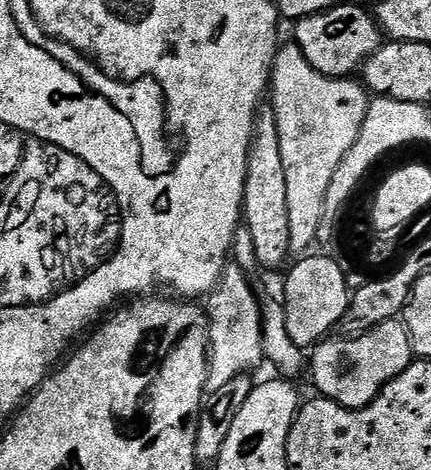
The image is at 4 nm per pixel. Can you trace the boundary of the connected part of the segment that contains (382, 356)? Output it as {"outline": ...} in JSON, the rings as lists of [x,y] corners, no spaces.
{"outline":[[[393,320],[390,322],[383,322],[381,326],[375,326],[374,329],[368,330],[364,334],[358,335],[357,338],[344,338],[340,342],[332,342],[333,340],[325,340],[315,347],[310,354],[310,370],[312,366],[312,382],[317,386],[319,393],[325,398],[334,400],[338,405],[345,406],[348,410],[361,410],[363,406],[368,406],[377,396],[382,392],[382,388],[386,388],[386,384],[390,384],[390,380],[394,380],[406,367],[414,360],[412,349],[410,348],[410,340],[408,333],[404,327],[403,321]]]}

